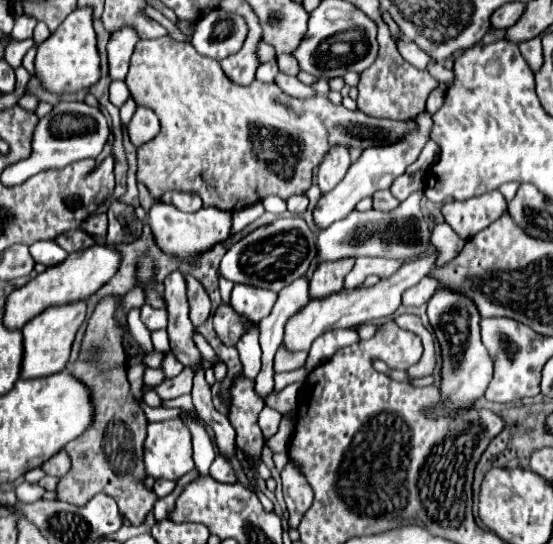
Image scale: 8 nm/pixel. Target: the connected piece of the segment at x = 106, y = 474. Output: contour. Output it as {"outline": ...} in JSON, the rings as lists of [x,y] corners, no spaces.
{"outline":[[[76,360],[70,362],[66,370],[90,388],[94,404],[94,424],[80,438],[72,440],[64,448],[72,460],[72,468],[58,482],[56,500],[84,506],[92,496],[104,492],[116,500],[120,514],[126,520],[130,520],[134,526],[140,526],[146,520],[148,512],[154,508],[158,496],[142,484],[146,478],[142,442],[146,438],[148,420],[138,400],[130,392],[126,368],[100,372],[94,360]]]}

